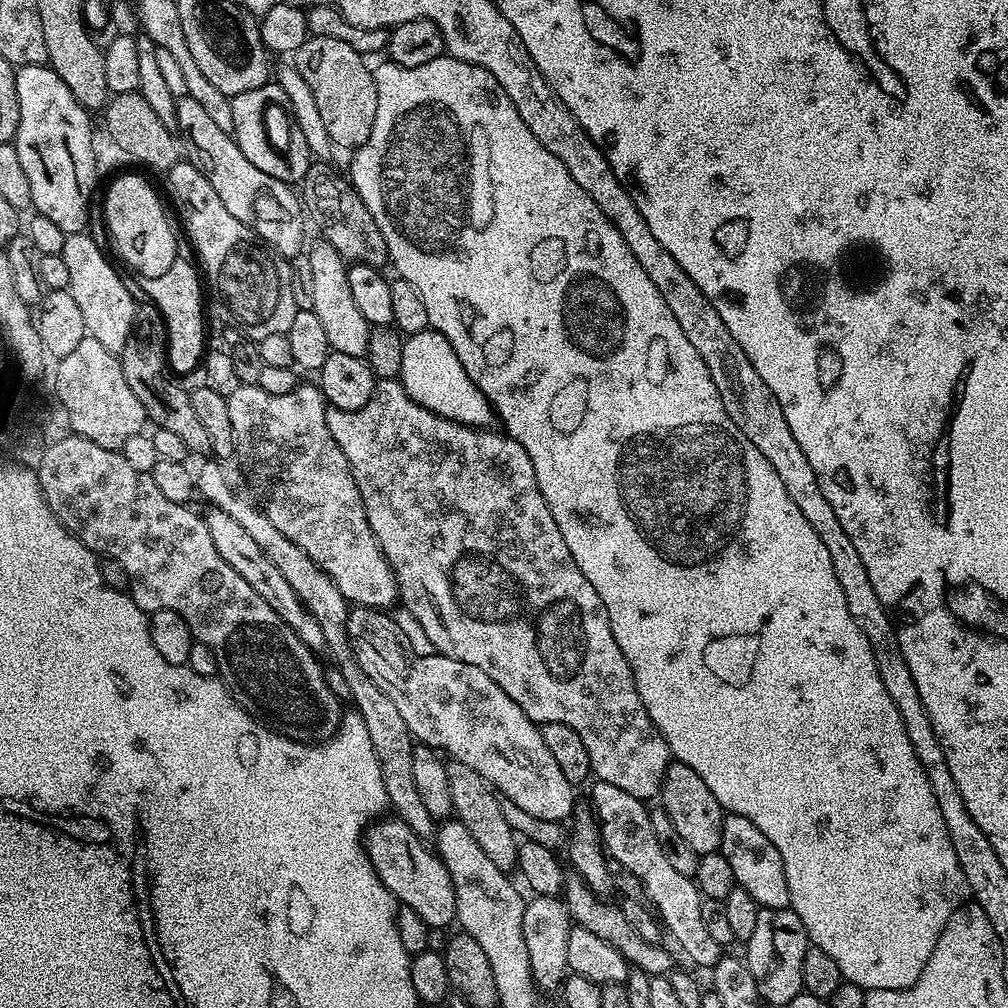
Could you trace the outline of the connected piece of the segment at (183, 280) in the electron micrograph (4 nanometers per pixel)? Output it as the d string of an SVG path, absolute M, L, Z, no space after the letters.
M178 258L166 274L158 278L143 278L142 286L149 301L155 304L162 314L168 331L168 367L173 373L192 372L201 367L202 357L206 351L204 340L204 292L200 289L202 276L197 265L191 259Z

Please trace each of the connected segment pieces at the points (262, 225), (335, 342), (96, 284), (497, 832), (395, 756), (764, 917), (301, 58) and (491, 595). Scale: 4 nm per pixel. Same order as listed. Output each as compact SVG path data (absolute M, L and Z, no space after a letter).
M188 95L177 99L176 128L182 140L184 135L184 140L192 151L191 163L203 170L204 177L210 182L210 186L214 186L226 210L230 210L230 214L234 214L238 222L248 225L269 249L275 250L281 257L291 258L300 254L305 247L304 216L306 220L301 197L297 193L295 196L289 185L283 184L278 178L270 178L270 174L265 174L263 170L258 170L258 166L252 165L246 159L246 154L238 150L232 133L221 130L206 115L206 109Z
M319 242L312 249L307 249L310 260L312 281L314 281L314 302L312 312L318 314L322 327L326 330L328 347L333 352L342 354L354 354L355 356L367 357L368 333L370 325L366 318L358 311L358 306L350 294L350 282L348 281L348 264L344 256L334 250L326 242Z
M87 231L65 235L62 255L70 270L70 282L66 290L82 309L85 333L98 338L98 342L102 342L106 350L119 354L126 346L126 338L130 338L132 333L138 300L132 297L131 290L116 273L115 266L104 257L95 238L88 235Z
M449 759L446 763L446 774L450 778L450 798L455 819L463 822L466 830L474 834L474 842L478 842L486 858L490 858L490 862L494 862L498 870L511 873L516 868L518 836L512 833L512 828L508 825L508 816L504 813L505 805L501 797L478 773L462 762Z
M209 460L199 470L196 470L194 482L197 493L208 500L211 507L216 507L230 515L234 522L241 524L253 538L254 542L263 550L270 562L277 566L282 576L293 587L300 600L307 609L318 619L322 628L322 634L326 639L326 650L331 654L331 660L342 674L343 681L350 689L349 699L354 702L353 707L360 713L369 731L371 745L374 748L375 757L378 758L379 770L382 771L383 788L386 790L389 807L397 819L406 822L408 826L423 840L435 837L436 820L430 815L423 805L418 790L415 789L414 774L411 773L411 759L413 757L414 737L402 719L402 714L394 707L394 702L387 698L382 690L360 666L353 654L352 641L348 634L348 614L350 611L349 601L338 590L327 572L313 562L309 555L301 547L295 546L294 542L275 529L274 524L266 518L263 509L246 500L238 494L226 478L223 465L216 460Z
M791 907L760 909L754 934L750 934L750 938L746 941L748 948L746 963L750 974L754 974L758 994L765 1005L786 1006L804 991L802 962L806 959L806 950L809 946L808 935L802 926L802 918L798 918L798 914L794 914Z
M309 35L304 45L294 53L297 70L306 78L310 90L314 90L314 102L318 102L318 111L326 125L326 134L330 134L337 149L361 148L370 138L374 126L374 114L378 110L376 77L371 67L364 65L365 57L354 46L338 38Z
M381 379L376 385L374 394L366 406L353 412L326 407L326 426L330 426L330 434L334 442L346 454L346 462L351 466L354 482L358 486L358 494L362 494L362 502L366 510L366 518L370 522L370 530L380 543L384 557L392 568L396 579L396 591L403 607L408 609L414 618L418 618L418 626L426 630L426 638L430 638L433 649L441 656L449 656L458 662L466 662L470 666L478 666L482 674L490 674L514 702L537 725L550 722L562 722L582 738L586 745L586 754L590 754L592 776L596 780L605 780L621 787L626 793L643 802L650 801L660 795L660 783L664 780L664 772L670 763L670 753L666 742L652 727L652 720L642 706L642 698L636 689L634 674L622 654L618 650L618 642L614 642L614 634L610 630L610 622L606 614L606 606L602 606L602 598L586 582L586 574L578 570L578 562L574 562L574 554L562 539L562 530L558 530L558 522L554 522L554 514L546 506L546 498L542 498L542 490L538 486L538 478L534 474L534 462L530 462L530 454L522 450L516 440L496 430L477 430L468 428L453 420L436 416L430 410L418 406L406 394L404 385L399 379Z

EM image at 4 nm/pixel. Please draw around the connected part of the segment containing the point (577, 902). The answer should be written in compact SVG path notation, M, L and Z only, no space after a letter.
M565 875L562 899L564 905L568 907L568 913L571 914L575 927L590 930L590 934L594 934L594 938L602 938L602 942L614 946L614 950L618 950L618 954L622 954L622 958L627 960L631 967L642 970L650 977L663 976L673 971L672 956L664 949L664 946L646 942L646 938L638 938L638 934L634 934L634 926L630 926L630 922L626 922L623 907L616 905L615 908L614 905L608 904L612 902L605 902L596 893L589 890L586 882L582 882L580 876Z

